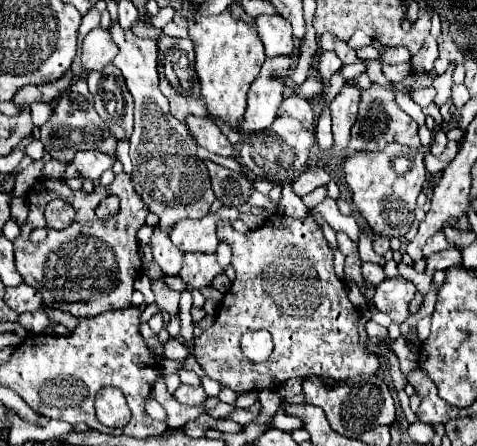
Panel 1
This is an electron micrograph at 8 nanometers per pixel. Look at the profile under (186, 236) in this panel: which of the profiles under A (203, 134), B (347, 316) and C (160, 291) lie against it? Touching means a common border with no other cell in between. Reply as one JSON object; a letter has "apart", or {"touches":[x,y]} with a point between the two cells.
{"A":"apart","B":{"touches":[216,227]},"C":"apart"}

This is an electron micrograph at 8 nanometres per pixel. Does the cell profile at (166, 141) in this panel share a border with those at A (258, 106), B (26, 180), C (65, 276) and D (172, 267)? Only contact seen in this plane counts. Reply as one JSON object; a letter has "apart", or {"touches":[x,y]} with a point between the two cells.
{"A":"apart","B":"apart","C":{"touches":[138,194]},"D":{"touches":[163,230]}}

